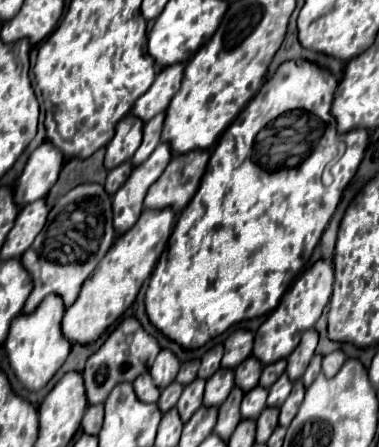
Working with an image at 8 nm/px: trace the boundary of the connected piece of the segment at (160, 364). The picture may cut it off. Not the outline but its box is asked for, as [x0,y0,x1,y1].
[150,350,180,390]

